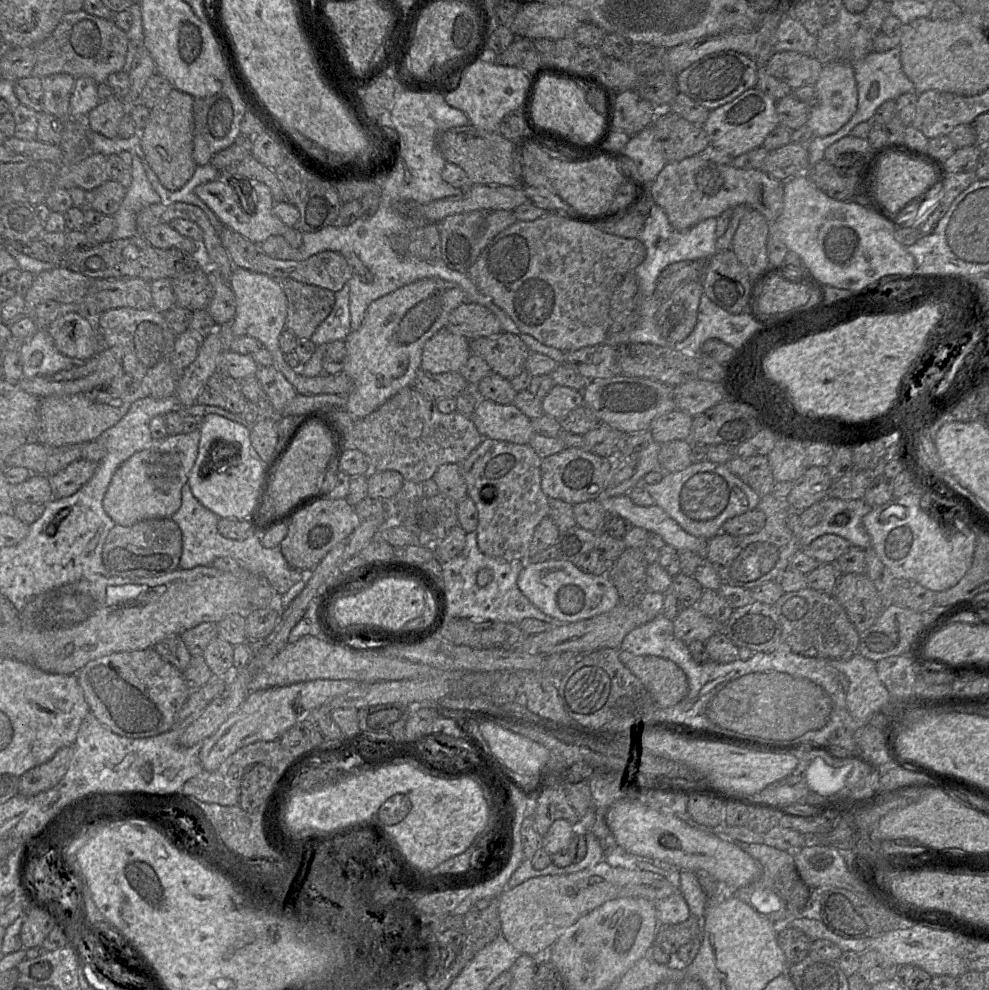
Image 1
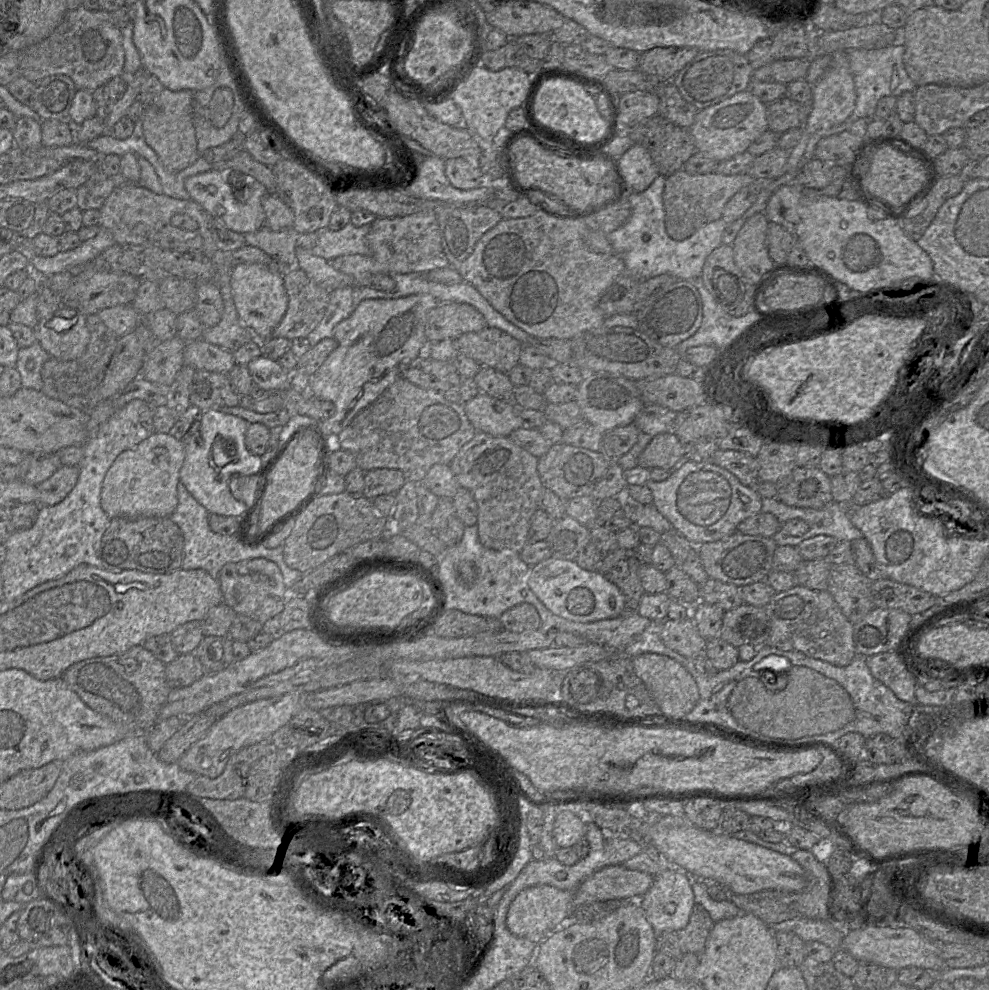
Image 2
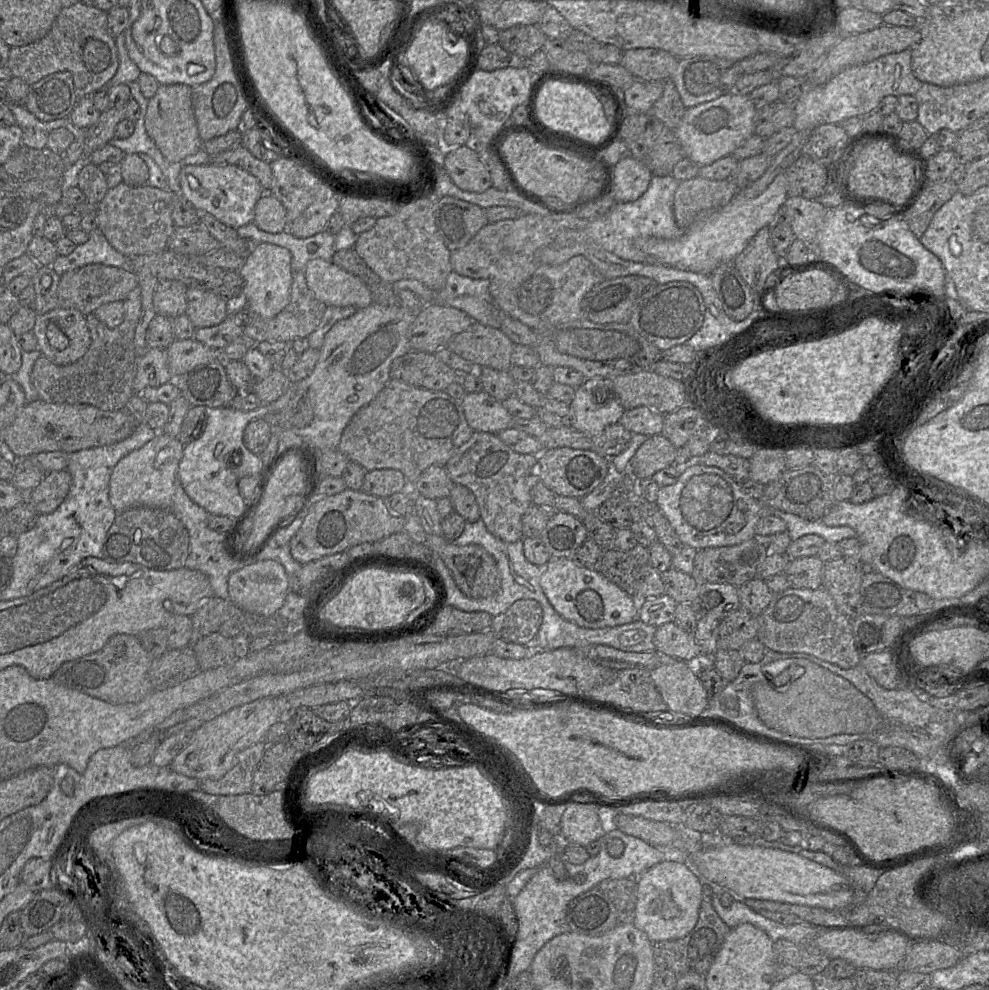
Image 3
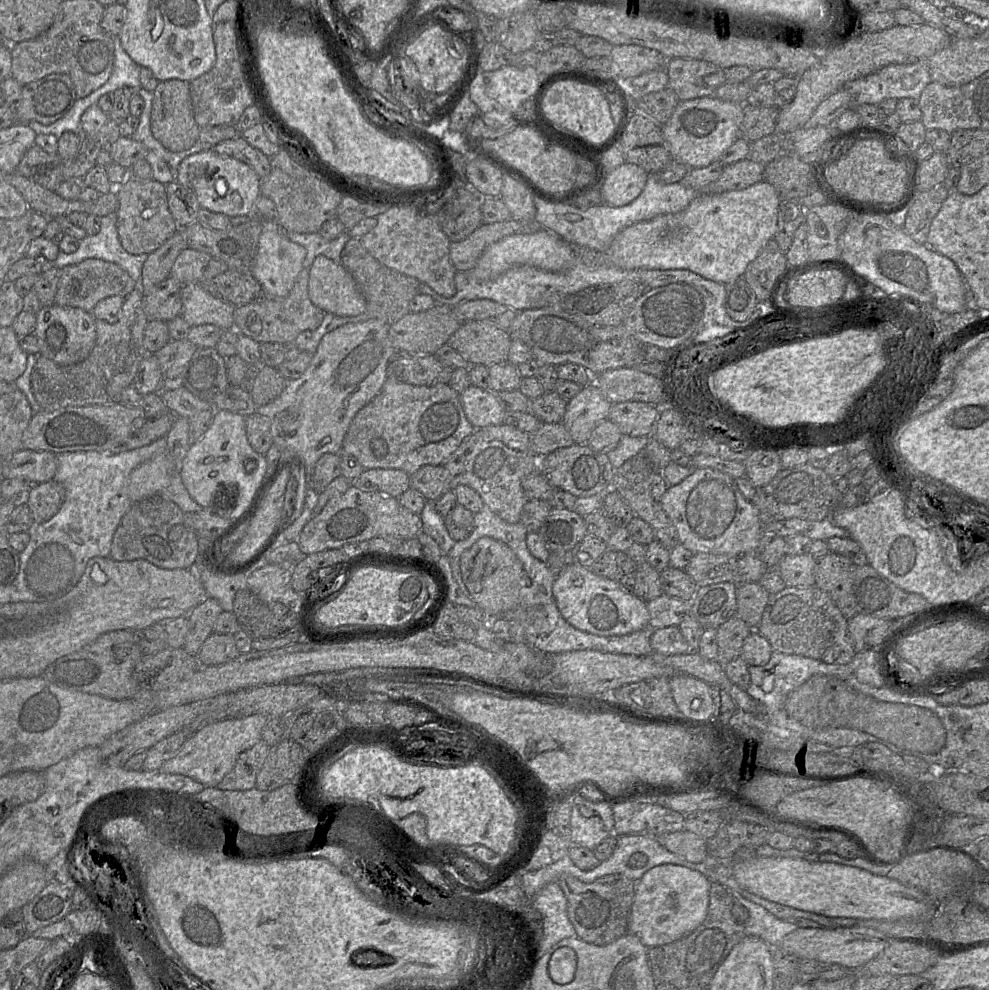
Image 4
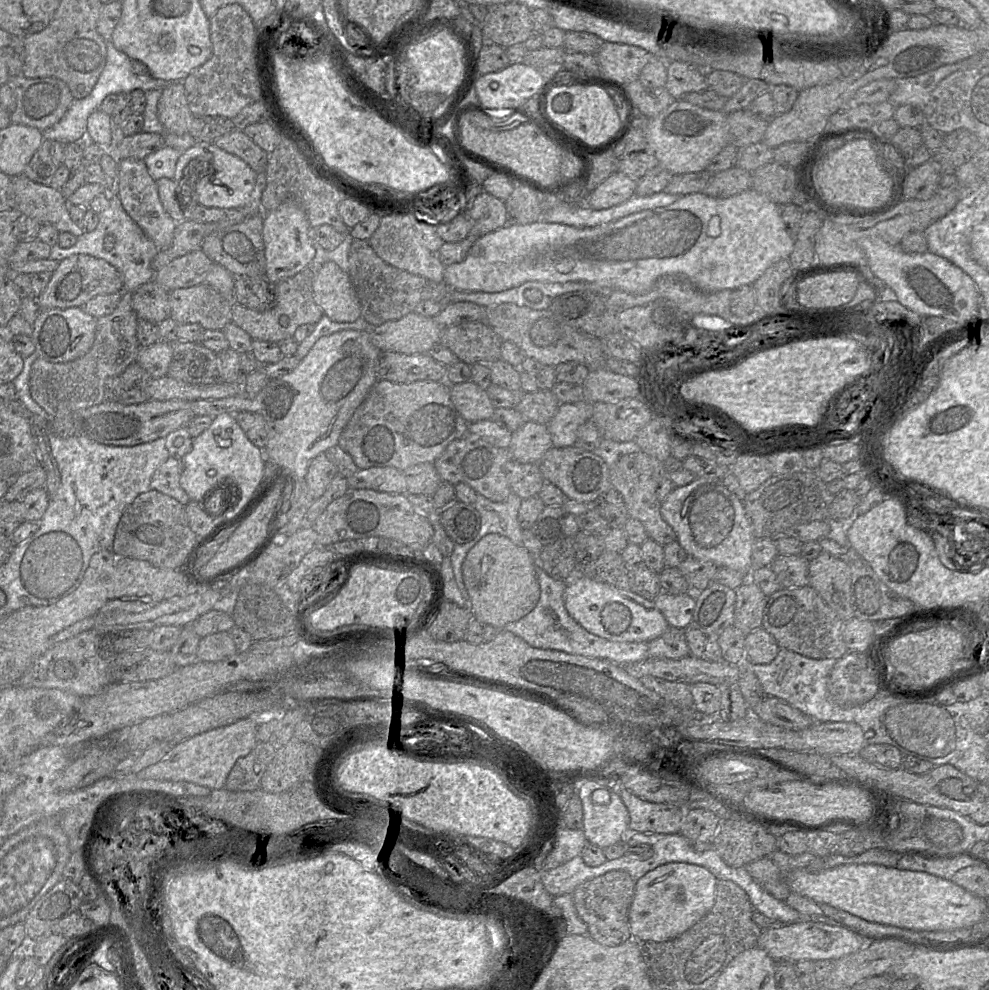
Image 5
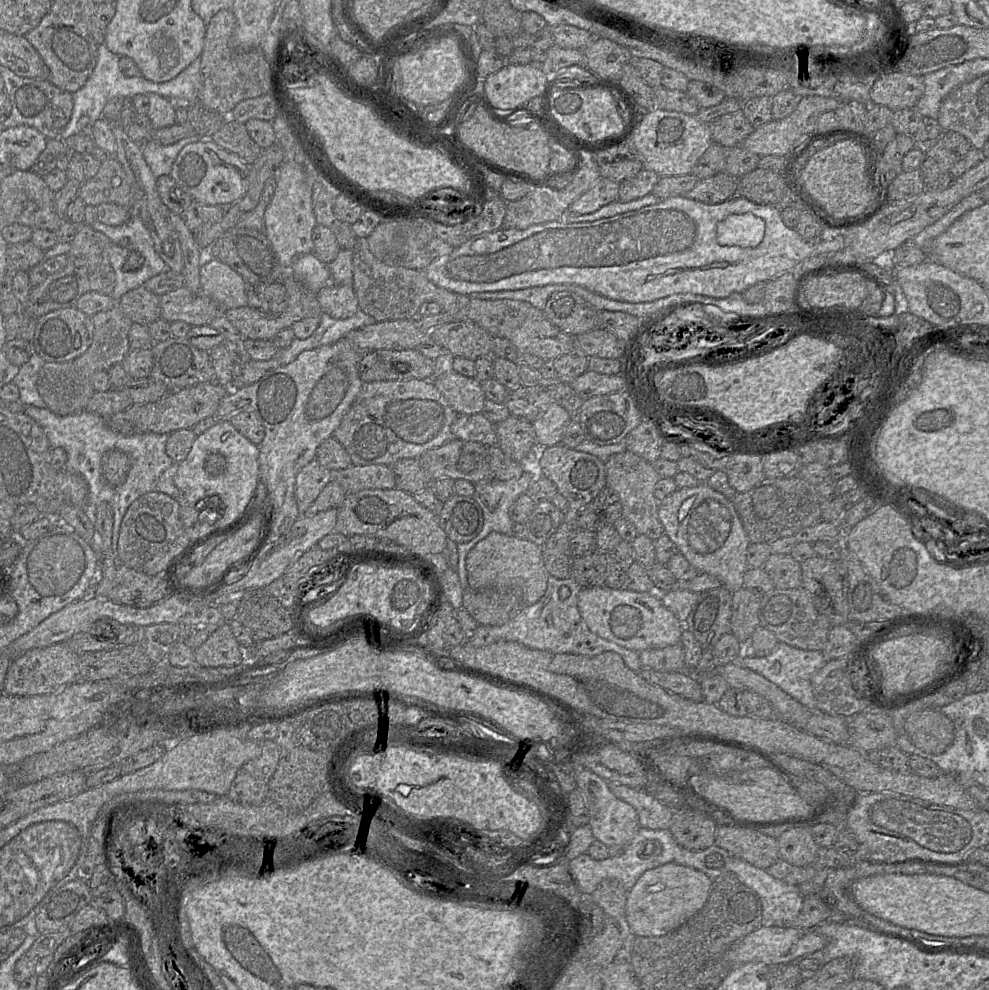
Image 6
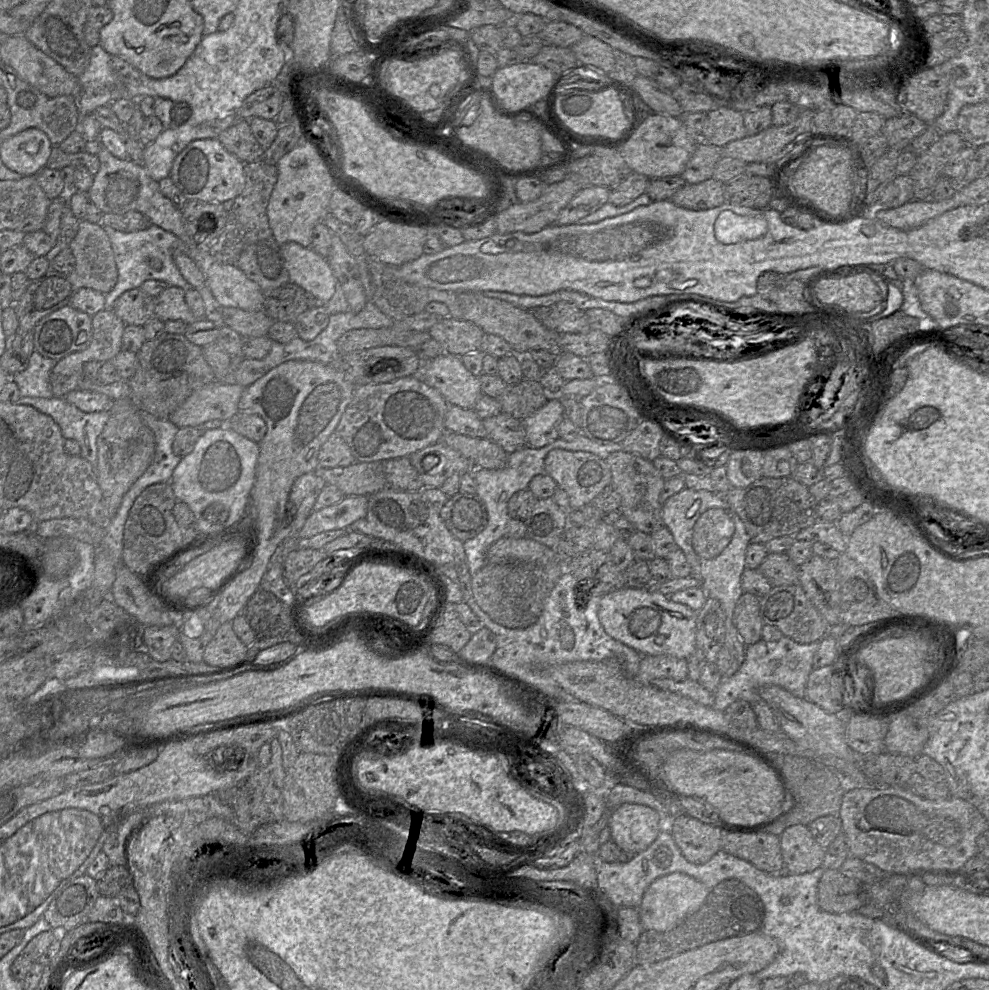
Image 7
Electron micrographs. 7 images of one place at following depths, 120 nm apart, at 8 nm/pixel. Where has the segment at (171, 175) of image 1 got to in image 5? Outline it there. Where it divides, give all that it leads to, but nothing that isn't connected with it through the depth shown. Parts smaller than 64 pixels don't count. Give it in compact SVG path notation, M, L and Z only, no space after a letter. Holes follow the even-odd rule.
M183 81L169 83L162 89L157 114L167 131L177 135L188 133L192 113L186 99Z

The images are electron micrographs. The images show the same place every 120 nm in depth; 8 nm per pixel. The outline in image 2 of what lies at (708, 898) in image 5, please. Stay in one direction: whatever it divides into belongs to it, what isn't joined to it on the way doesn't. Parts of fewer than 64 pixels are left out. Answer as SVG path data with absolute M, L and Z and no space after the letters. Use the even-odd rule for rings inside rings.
M672 870L653 877L649 890L638 899L647 921L655 932L685 928L695 904L689 880Z

